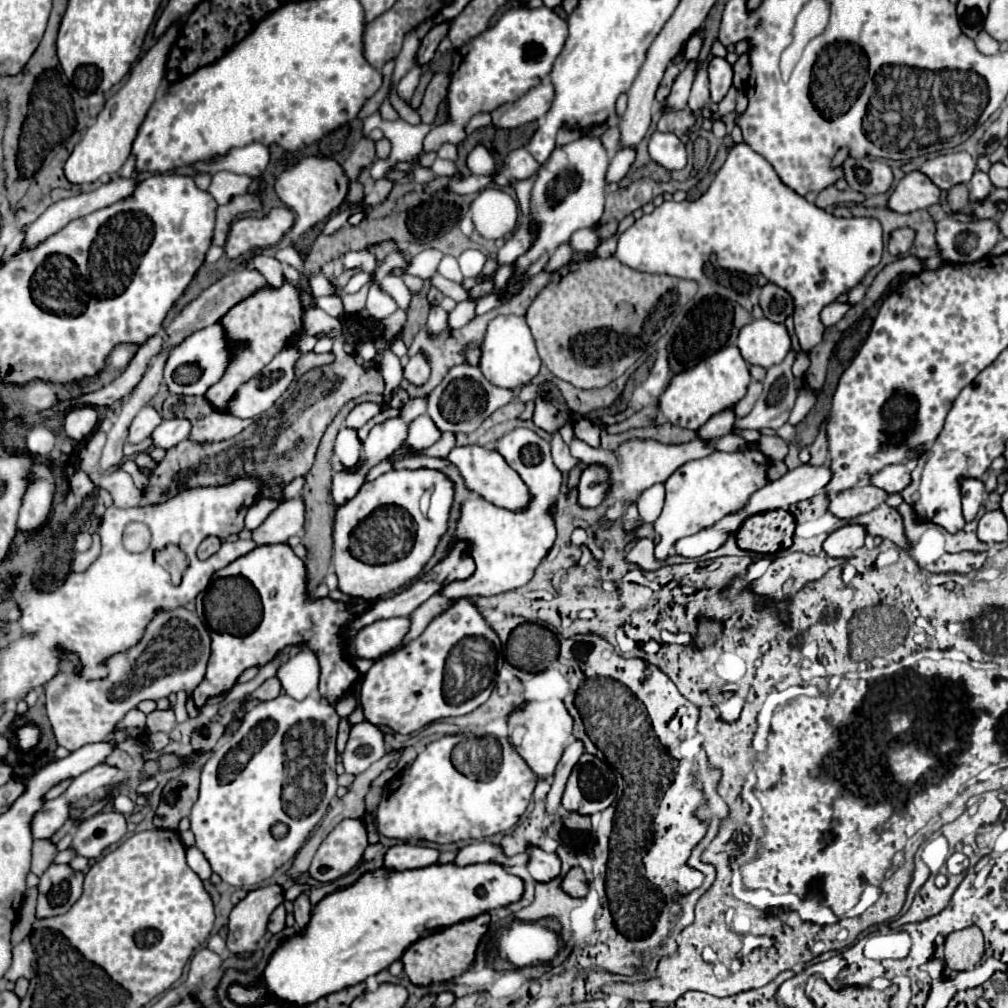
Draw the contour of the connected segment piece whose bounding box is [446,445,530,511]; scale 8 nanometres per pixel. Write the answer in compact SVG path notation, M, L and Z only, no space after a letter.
M468 445L468 447L454 447L446 461L454 463L468 489L476 491L478 495L482 495L486 501L494 503L496 507L502 509L510 509L510 511L524 511L530 505L530 491L526 491L526 483L522 483L520 475L502 459L502 455L494 449L486 449L486 447L478 447L478 445Z

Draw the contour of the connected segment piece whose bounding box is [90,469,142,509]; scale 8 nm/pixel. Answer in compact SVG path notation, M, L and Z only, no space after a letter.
M114 469L114 471L108 471L108 473L94 471L90 475L90 479L112 495L114 507L118 507L118 509L136 507L142 499L142 491L136 489L136 485L132 483L132 477L122 469Z

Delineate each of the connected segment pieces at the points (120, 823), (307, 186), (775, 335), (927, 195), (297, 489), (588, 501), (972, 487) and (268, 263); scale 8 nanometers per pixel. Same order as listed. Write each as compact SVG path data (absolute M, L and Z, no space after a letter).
M102 811L74 827L70 847L76 855L96 859L106 847L118 843L126 835L126 817L118 811Z
M304 157L296 165L282 171L282 175L276 181L276 193L282 199L282 203L296 215L294 225L290 229L292 235L300 237L320 221L330 217L344 201L348 193L348 183L350 181L346 179L344 169L334 159L324 159L324 157Z
M766 317L756 319L742 327L736 343L742 357L750 365L760 365L764 369L782 363L782 359L792 349L790 333L784 323L774 323Z
M912 171L904 175L898 187L892 191L888 199L888 207L896 213L910 213L918 209L928 209L938 203L940 189L922 175L922 171Z
M298 477L292 481L292 483L288 484L283 490L281 499L296 499L296 497L300 497L301 490L305 484L304 477Z
M592 463L582 469L580 485L578 485L578 501L582 507L598 507L606 499L606 491L610 489L610 473L606 467Z
M964 479L962 481L962 509L964 519L972 521L984 499L984 483L980 479Z
M252 255L252 257L246 261L246 269L256 269L256 271L260 271L272 287L280 287L280 285L282 285L282 279L284 279L282 263L280 263L278 259L274 259L274 257Z

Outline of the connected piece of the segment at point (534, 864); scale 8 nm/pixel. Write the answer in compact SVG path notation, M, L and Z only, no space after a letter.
M530 847L528 871L538 883L548 883L560 875L560 859L556 853L546 853L538 847Z

